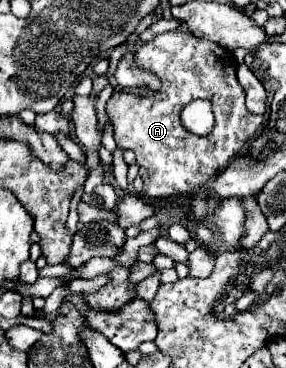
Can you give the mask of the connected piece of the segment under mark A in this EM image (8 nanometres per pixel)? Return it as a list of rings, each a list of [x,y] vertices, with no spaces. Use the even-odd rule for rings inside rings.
[[[180,22],[176,30],[158,34],[154,40],[144,42],[134,52],[136,64],[154,72],[160,78],[160,92],[152,98],[142,98],[126,92],[114,92],[106,104],[106,112],[114,124],[116,144],[124,150],[134,150],[144,180],[144,192],[152,200],[190,200],[192,210],[188,218],[204,222],[214,208],[214,200],[204,194],[204,184],[216,178],[244,148],[248,140],[254,140],[264,126],[264,116],[254,116],[244,106],[244,90],[234,74],[236,58],[224,46],[216,42],[196,38],[190,34],[186,22]],[[198,98],[212,102],[216,124],[208,136],[196,136],[182,126],[182,108]]]

